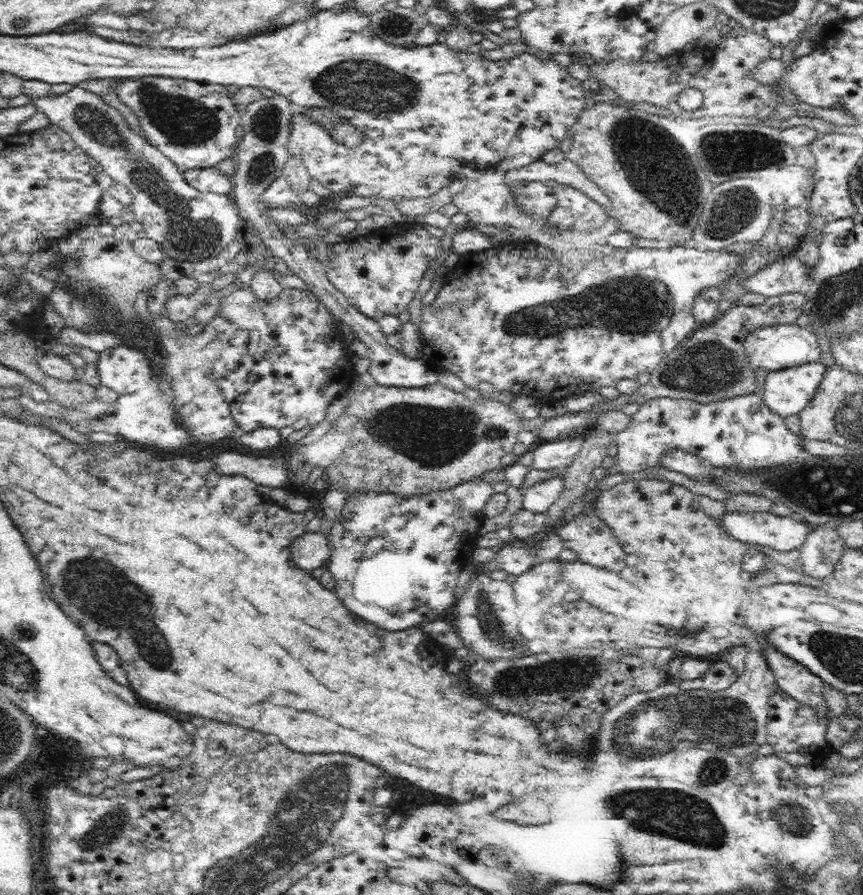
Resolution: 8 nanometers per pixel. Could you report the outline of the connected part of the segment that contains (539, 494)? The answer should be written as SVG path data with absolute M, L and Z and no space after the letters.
M561 476L534 484L526 493L516 496L516 504L532 513L544 513L562 494L563 480Z

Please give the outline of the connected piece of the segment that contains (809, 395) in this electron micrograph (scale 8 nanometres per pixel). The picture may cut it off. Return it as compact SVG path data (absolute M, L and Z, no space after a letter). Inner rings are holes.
M827 359L801 364L797 367L783 368L779 371L769 371L761 375L759 393L768 405L768 408L772 409L772 412L784 418L790 415L799 415L814 398L826 370Z

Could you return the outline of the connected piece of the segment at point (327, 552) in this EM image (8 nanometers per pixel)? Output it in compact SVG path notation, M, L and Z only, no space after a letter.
M311 527L305 534L292 542L291 560L298 564L298 568L318 574L327 567L332 550L328 541L328 533Z

